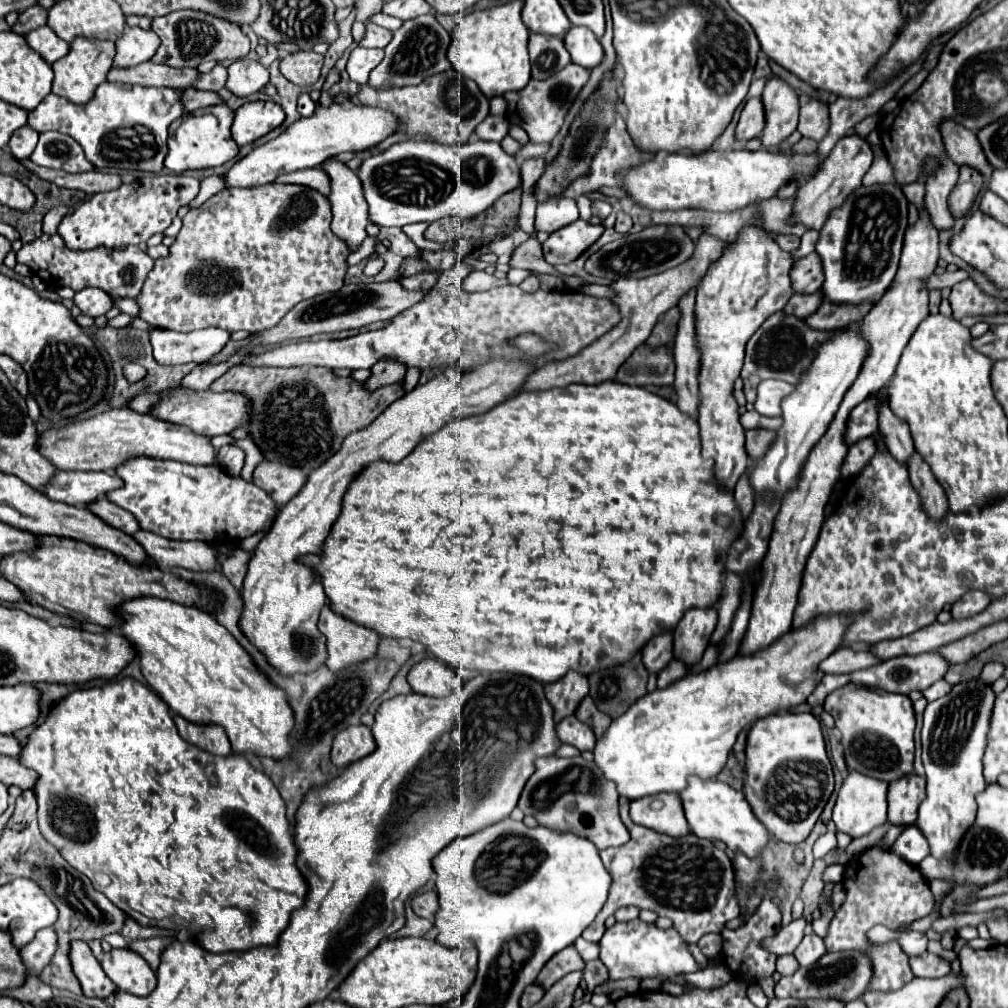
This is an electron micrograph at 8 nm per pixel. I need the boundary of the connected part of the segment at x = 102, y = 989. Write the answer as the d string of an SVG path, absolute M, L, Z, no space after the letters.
M75 940L75 944L71 944L69 962L71 962L73 974L77 976L85 996L105 998L105 996L109 996L117 990L115 984L103 972L101 964L95 960L95 956L91 954L91 948L85 942Z

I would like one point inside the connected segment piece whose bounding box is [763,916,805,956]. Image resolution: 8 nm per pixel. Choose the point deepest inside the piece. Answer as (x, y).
(784, 942)

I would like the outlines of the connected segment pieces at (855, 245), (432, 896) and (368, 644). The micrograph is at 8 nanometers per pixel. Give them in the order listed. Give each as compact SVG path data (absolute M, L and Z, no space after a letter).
M873 184L873 186L859 186L843 206L835 208L827 218L827 224L819 230L819 240L815 244L815 252L821 256L825 282L821 286L823 300L835 304L851 304L859 306L865 302L877 302L883 292L889 288L891 280L895 278L903 234L907 228L907 198L901 188L895 184Z
M427 890L427 892L421 892L417 896L413 896L411 900L411 906L413 906L413 912L421 918L427 918L427 920L433 920L437 908L439 908L439 902L437 902L437 892L435 890Z
M329 606L321 610L319 632L327 638L327 668L331 672L339 672L351 664L359 664L363 660L371 660L371 656L377 656L377 646L381 640L379 634L331 612Z

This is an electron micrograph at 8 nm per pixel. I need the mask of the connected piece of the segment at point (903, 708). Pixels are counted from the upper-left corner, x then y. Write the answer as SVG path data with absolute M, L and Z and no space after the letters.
M847 684L827 696L825 710L835 718L835 728L841 732L843 754L851 770L885 782L913 774L915 712L909 696Z

